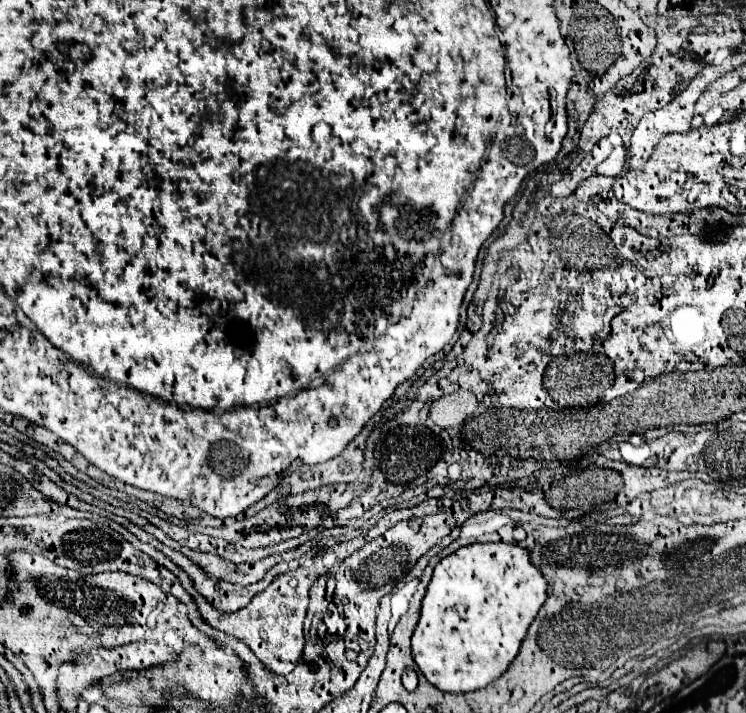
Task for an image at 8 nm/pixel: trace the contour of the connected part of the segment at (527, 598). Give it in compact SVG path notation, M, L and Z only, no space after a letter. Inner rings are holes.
M474 543L474 545L466 545L466 547L460 547L458 551L454 551L452 555L444 557L436 567L434 567L434 573L432 573L432 579L426 587L426 595L422 599L422 607L420 607L420 619L414 627L414 633L412 633L412 659L414 663L418 665L420 673L428 679L430 685L434 685L436 689L440 691L446 691L446 693L470 693L470 691L478 691L478 689L484 689L486 685L494 683L500 675L504 675L504 671L510 667L512 659L518 655L520 651L520 645L524 641L524 635L528 633L528 627L532 625L532 619L536 617L536 613L540 611L540 607L544 605L544 601L548 599L548 591L546 591L546 579L544 575L540 575L538 567L532 565L530 561L530 553L528 549L524 549L522 545L508 545L508 543Z

